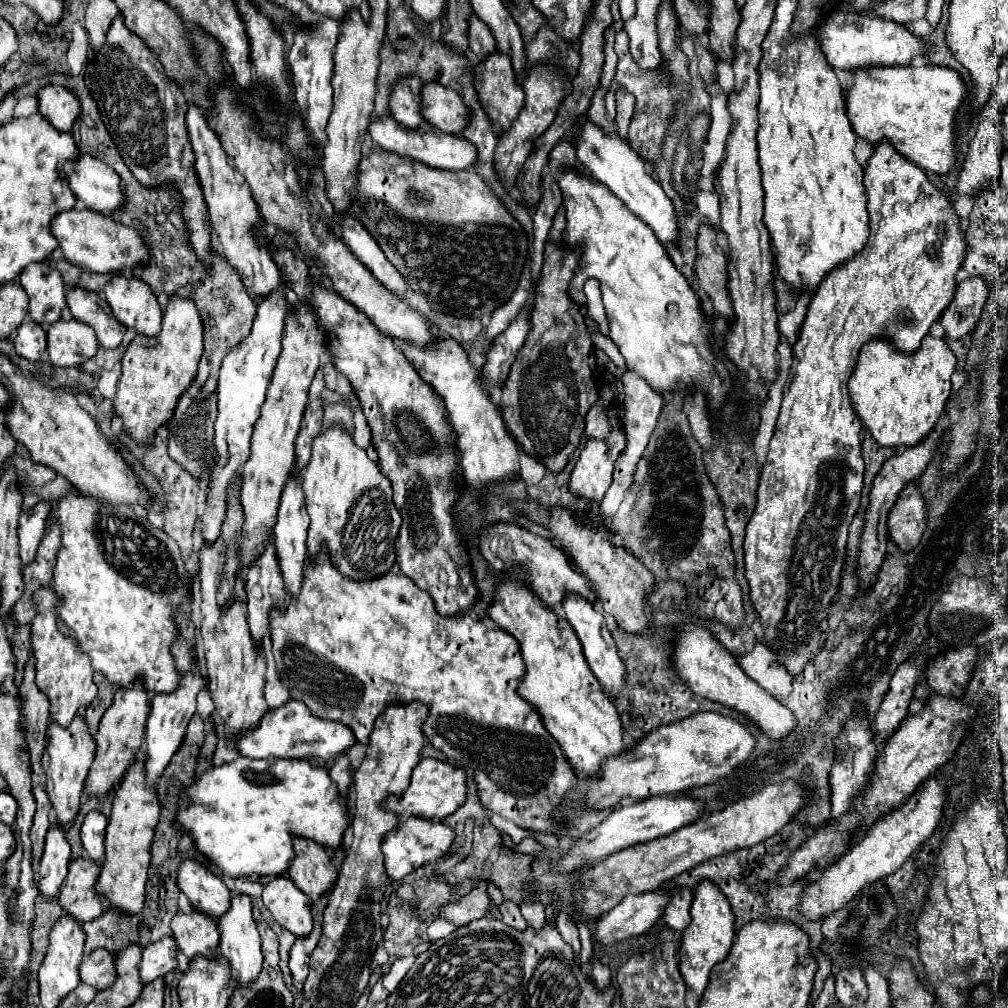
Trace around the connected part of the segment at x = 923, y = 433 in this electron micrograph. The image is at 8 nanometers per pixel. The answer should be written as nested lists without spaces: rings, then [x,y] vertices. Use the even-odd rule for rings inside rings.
[[[930,334],[924,336],[922,346],[912,352],[904,354],[898,348],[894,348],[892,340],[888,338],[876,338],[868,344],[864,344],[858,364],[850,376],[850,396],[854,402],[854,408],[860,416],[860,420],[868,426],[872,436],[876,438],[878,444],[882,446],[914,446],[922,438],[928,436],[928,432],[936,426],[938,418],[944,414],[948,396],[952,392],[952,374],[956,370],[956,356],[944,342],[944,338],[934,338]]]

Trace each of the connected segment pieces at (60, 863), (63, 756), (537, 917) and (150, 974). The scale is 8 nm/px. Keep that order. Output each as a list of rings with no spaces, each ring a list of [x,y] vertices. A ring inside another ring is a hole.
[[[54,822],[46,834],[46,846],[38,868],[42,876],[40,892],[46,898],[52,898],[58,894],[66,878],[70,858],[72,858],[72,848],[70,848],[70,842],[66,840],[66,830],[58,822]]]
[[[82,714],[72,720],[68,728],[60,728],[58,724],[50,724],[46,732],[46,750],[42,758],[42,768],[48,776],[46,792],[50,796],[50,802],[56,810],[56,818],[62,826],[72,822],[80,810],[80,796],[84,790],[84,780],[88,776],[88,770],[92,766],[92,760],[96,758],[96,742],[88,732],[88,724]]]
[[[540,902],[538,904],[522,904],[520,912],[522,912],[524,920],[536,928],[538,928],[538,924],[544,924],[544,906]]]
[[[164,936],[144,948],[144,958],[140,962],[140,978],[144,984],[158,976],[166,976],[176,966],[176,942],[172,936]]]

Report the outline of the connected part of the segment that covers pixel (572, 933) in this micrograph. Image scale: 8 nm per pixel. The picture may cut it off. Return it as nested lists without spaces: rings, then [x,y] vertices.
[[[560,912],[556,926],[558,926],[558,932],[564,936],[564,940],[574,948],[574,954],[578,956],[578,952],[580,952],[580,940],[578,940],[578,928],[576,928],[574,920],[566,912]]]

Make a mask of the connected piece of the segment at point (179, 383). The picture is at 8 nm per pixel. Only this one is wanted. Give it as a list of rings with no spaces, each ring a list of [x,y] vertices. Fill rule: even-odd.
[[[170,296],[162,330],[158,336],[138,334],[126,348],[122,358],[122,376],[114,398],[114,410],[124,420],[124,430],[138,440],[148,444],[154,438],[158,426],[166,424],[176,408],[180,394],[192,384],[198,358],[202,354],[202,320],[196,304],[190,298]]]

